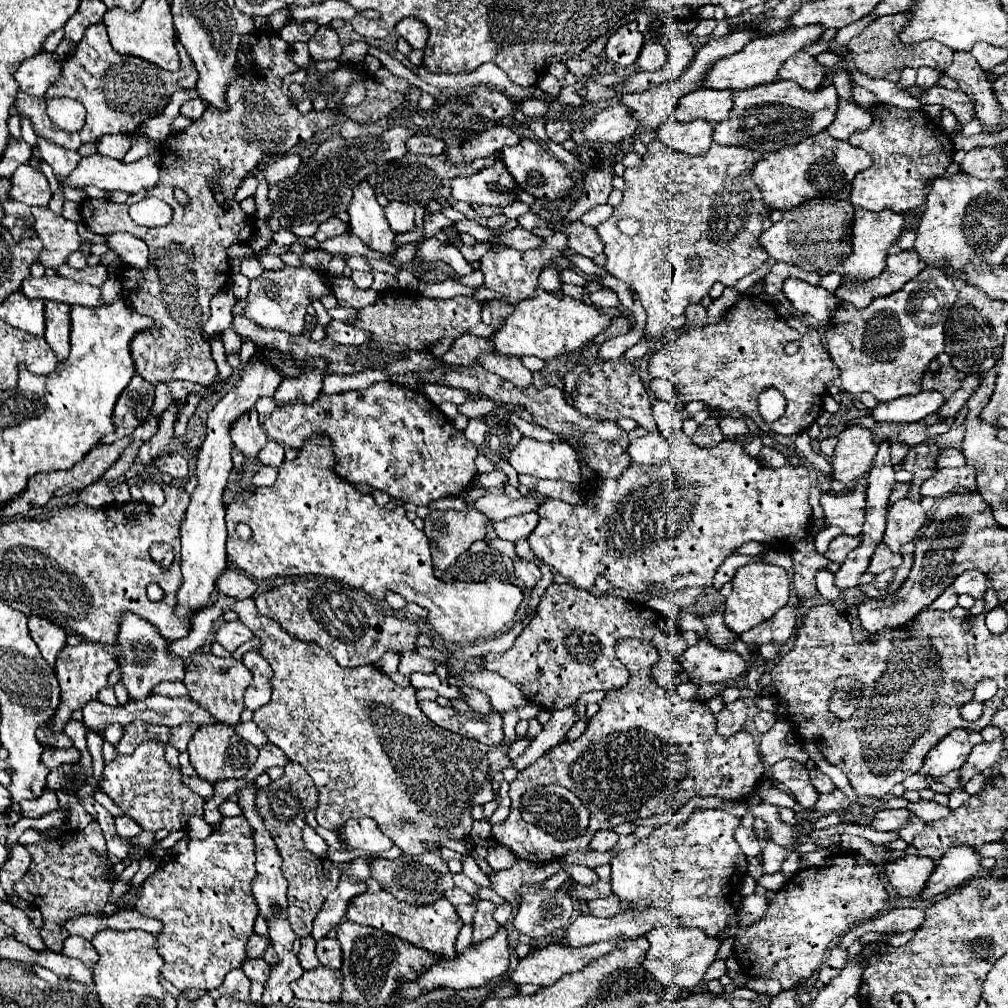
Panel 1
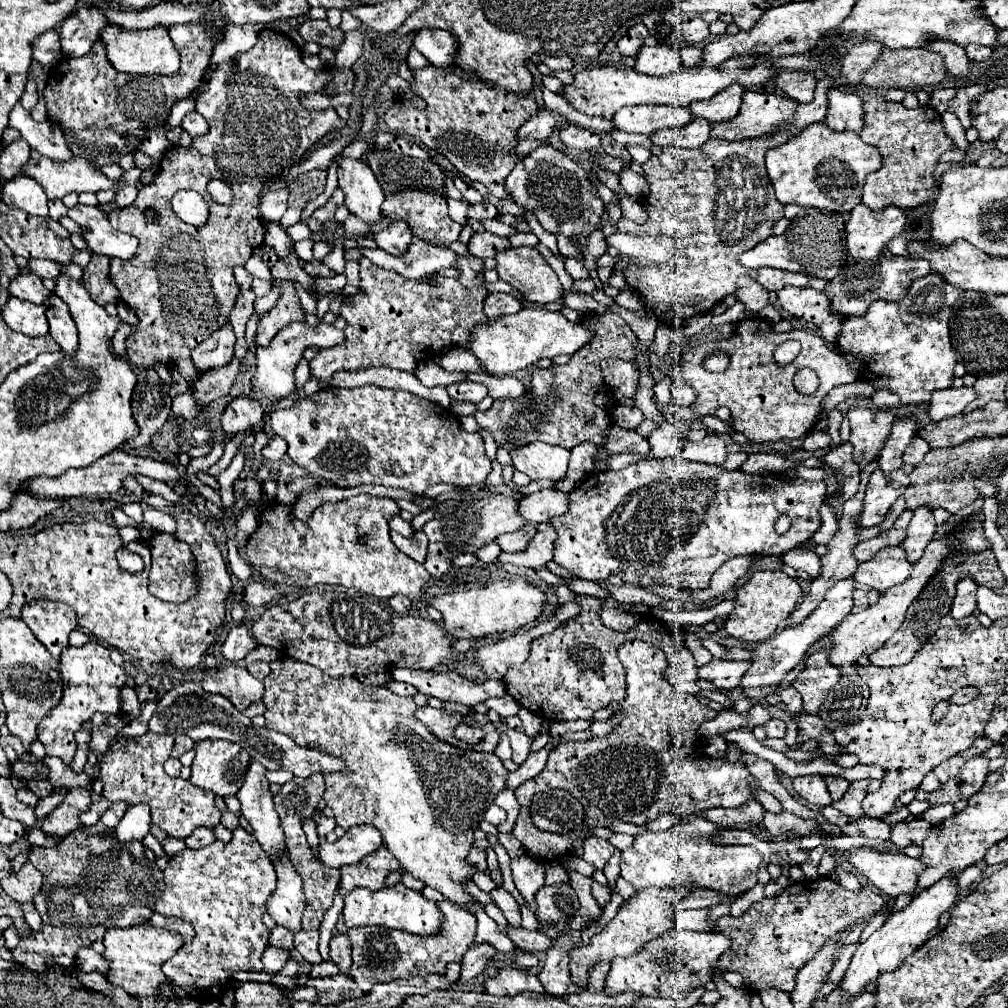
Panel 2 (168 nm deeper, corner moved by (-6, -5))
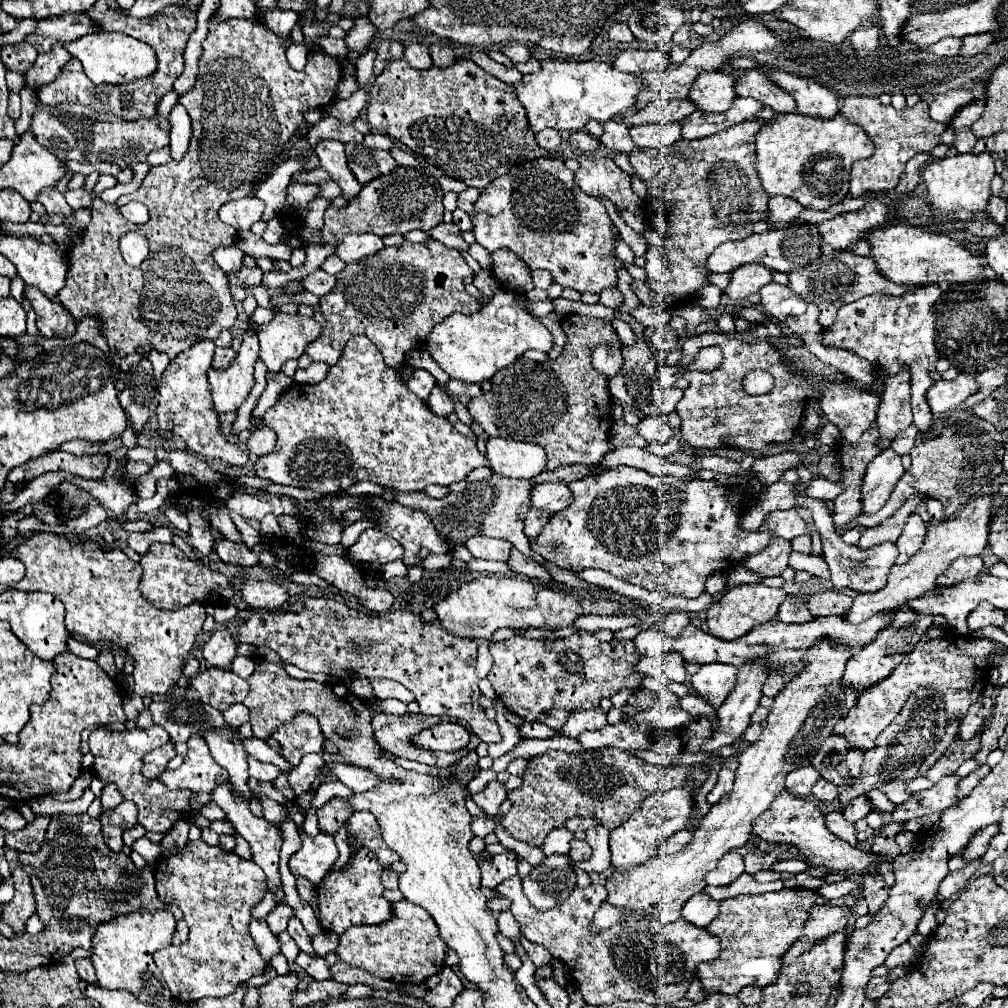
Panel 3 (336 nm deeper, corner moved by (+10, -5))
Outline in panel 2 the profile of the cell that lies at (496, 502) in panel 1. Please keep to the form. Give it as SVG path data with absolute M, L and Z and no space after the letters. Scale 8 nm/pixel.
M544 489L532 495L526 495L518 503L518 513L534 525L540 525L544 521L550 521L552 517L558 517L568 511L568 495L554 491L554 489Z

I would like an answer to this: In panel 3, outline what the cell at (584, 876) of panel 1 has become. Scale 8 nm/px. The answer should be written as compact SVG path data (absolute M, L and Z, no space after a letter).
M520 875L502 881L496 887L498 895L510 897L512 899L512 915L516 917L516 921L520 923L522 935L532 941L538 943L542 947L546 947L554 959L560 959L568 971L570 971L570 981L576 985L576 989L582 993L584 1001L588 1005L604 1005L604 1003L614 1003L614 1001L644 1001L650 1005L668 1005L674 1003L678 999L682 999L690 987L690 983L696 977L696 965L702 961L714 961L722 947L720 947L720 939L712 933L708 933L706 929L700 929L684 919L676 919L674 923L660 923L660 921L648 921L648 917L644 917L644 913L632 913L628 909L628 913L624 913L624 921L608 931L600 931L598 935L590 931L592 927L592 917L598 911L598 907L606 901L608 893L606 887L602 885L588 885L584 889L576 887L568 899L560 905L554 907L550 911L538 911L530 905L530 901L524 897L522 893L522 879Z

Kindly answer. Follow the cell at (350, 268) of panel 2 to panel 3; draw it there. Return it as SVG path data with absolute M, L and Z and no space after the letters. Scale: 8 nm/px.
M322 269L310 273L310 275L304 279L306 291L310 291L310 293L314 293L314 295L318 295L318 297L326 295L334 285L336 285L336 277L324 273Z

